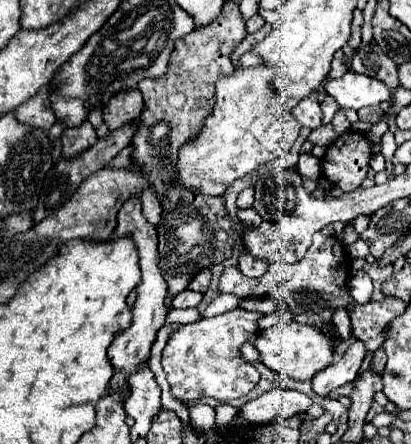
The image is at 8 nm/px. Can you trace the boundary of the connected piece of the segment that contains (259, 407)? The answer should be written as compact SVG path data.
M274 388L256 400L250 400L238 408L240 416L250 424L266 424L280 418L290 418L300 414L312 404L312 400L296 390L282 390Z

